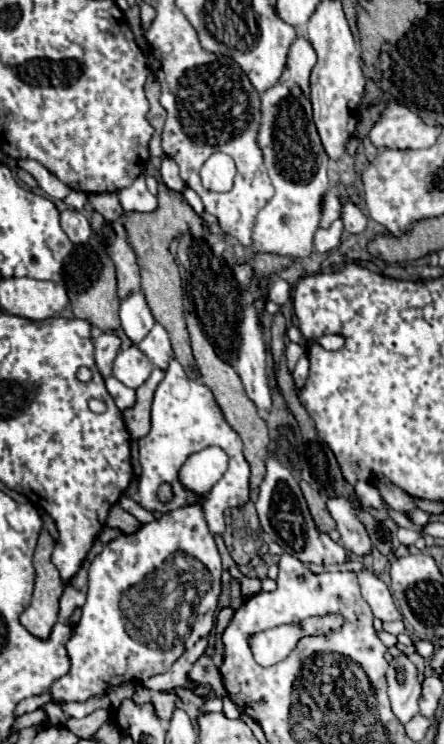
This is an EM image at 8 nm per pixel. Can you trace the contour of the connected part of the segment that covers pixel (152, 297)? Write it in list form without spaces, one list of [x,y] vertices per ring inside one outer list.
[[[167,187],[159,189],[159,209],[153,213],[131,213],[125,217],[125,229],[129,235],[129,243],[137,255],[137,263],[141,267],[141,291],[153,311],[153,317],[157,323],[161,323],[171,339],[171,347],[175,353],[175,359],[181,363],[189,379],[199,379],[199,371],[195,367],[195,359],[191,355],[191,345],[189,345],[189,333],[185,325],[185,309],[183,309],[183,287],[181,287],[181,275],[179,267],[169,253],[169,243],[179,231],[179,223],[187,223],[187,201],[183,199],[181,193],[171,191]]]

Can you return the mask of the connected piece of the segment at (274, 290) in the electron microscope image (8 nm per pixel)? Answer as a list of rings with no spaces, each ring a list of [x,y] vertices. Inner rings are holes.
[[[277,279],[277,283],[269,291],[269,299],[275,301],[275,303],[279,303],[279,305],[283,305],[289,299],[289,289],[291,287],[283,279]]]

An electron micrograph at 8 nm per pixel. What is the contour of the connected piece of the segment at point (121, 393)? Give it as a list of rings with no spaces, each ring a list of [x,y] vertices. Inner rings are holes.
[[[107,377],[105,387],[107,387],[107,391],[111,393],[115,405],[117,405],[121,411],[125,411],[127,407],[131,407],[131,405],[135,403],[135,391],[133,391],[131,387],[123,385],[119,379],[115,379],[115,377]]]

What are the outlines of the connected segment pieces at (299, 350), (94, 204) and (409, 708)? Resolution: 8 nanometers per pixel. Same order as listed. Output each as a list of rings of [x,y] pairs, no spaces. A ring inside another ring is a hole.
[[[297,343],[287,345],[287,367],[289,367],[289,371],[295,367],[299,357],[303,357],[303,355],[305,355],[305,349],[301,345],[297,345]]]
[[[101,193],[101,195],[89,195],[89,207],[93,211],[99,211],[107,221],[117,221],[123,217],[123,207],[115,193]]]
[[[395,655],[389,661],[387,669],[387,695],[391,709],[401,723],[407,723],[413,715],[419,713],[419,695],[421,683],[417,681],[419,669],[405,655]]]

